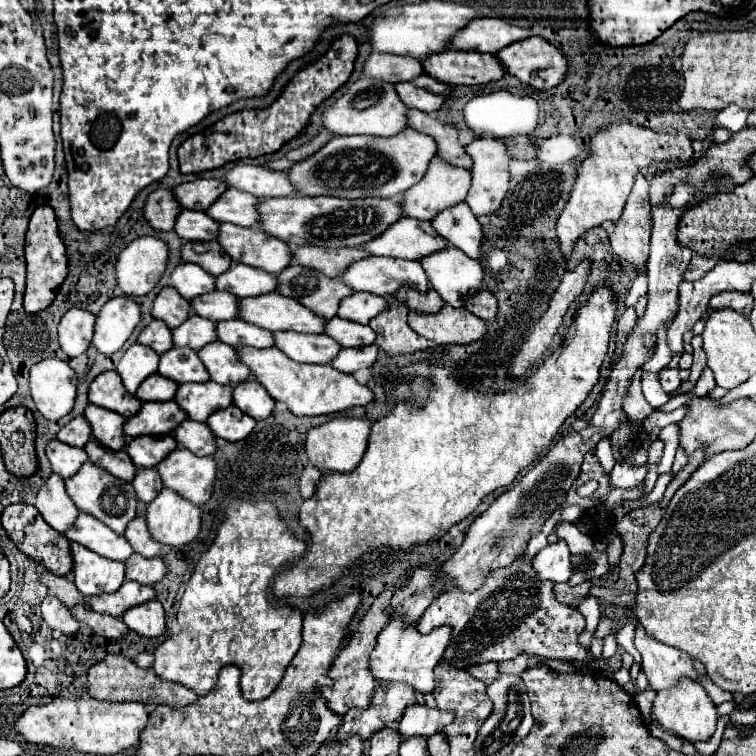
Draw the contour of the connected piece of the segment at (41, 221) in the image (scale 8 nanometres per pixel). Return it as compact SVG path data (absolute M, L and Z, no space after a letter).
M39 206L31 216L29 230L25 236L25 262L27 262L27 286L23 296L23 308L25 312L39 312L53 302L53 296L57 294L57 288L63 284L67 272L65 246L61 244L57 220L49 206Z

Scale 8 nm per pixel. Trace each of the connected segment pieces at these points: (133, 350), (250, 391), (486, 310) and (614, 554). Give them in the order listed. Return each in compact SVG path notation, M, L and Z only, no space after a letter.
M133 344L123 354L117 366L117 374L121 376L125 390L133 394L145 378L157 372L157 364L159 364L159 356L149 346Z
M245 380L233 388L233 404L253 416L255 420L263 420L273 412L273 398L257 384L257 380Z
M479 290L465 300L465 308L483 320L493 320L497 312L497 300L489 290Z
M615 536L615 538L609 542L607 550L605 550L605 552L609 554L609 560L611 560L611 564L617 564L617 562L619 562L621 550L623 550L623 546L621 546L621 538L619 538L619 536Z

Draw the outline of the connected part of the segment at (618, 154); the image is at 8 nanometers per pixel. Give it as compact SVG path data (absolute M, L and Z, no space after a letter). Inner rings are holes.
M615 122L611 126L599 128L589 138L591 154L579 164L577 180L573 184L571 196L557 220L557 236L561 242L563 254L569 258L573 242L589 228L613 222L621 216L621 208L631 192L635 174L655 162L661 160L689 160L693 154L691 140L683 132L657 132L645 126L629 124L629 122Z

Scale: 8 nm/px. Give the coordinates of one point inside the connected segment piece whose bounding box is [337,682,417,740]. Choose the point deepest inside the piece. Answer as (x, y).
(388, 703)

